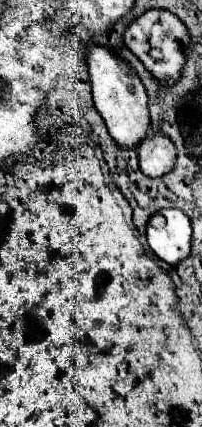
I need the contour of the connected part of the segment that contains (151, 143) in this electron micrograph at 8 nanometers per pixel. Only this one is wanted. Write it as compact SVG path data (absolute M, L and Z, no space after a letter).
M150 133L150 137L144 139L144 143L140 143L136 151L140 157L142 173L152 179L168 175L174 169L176 155L178 155L170 139L162 135L154 135L154 133Z

